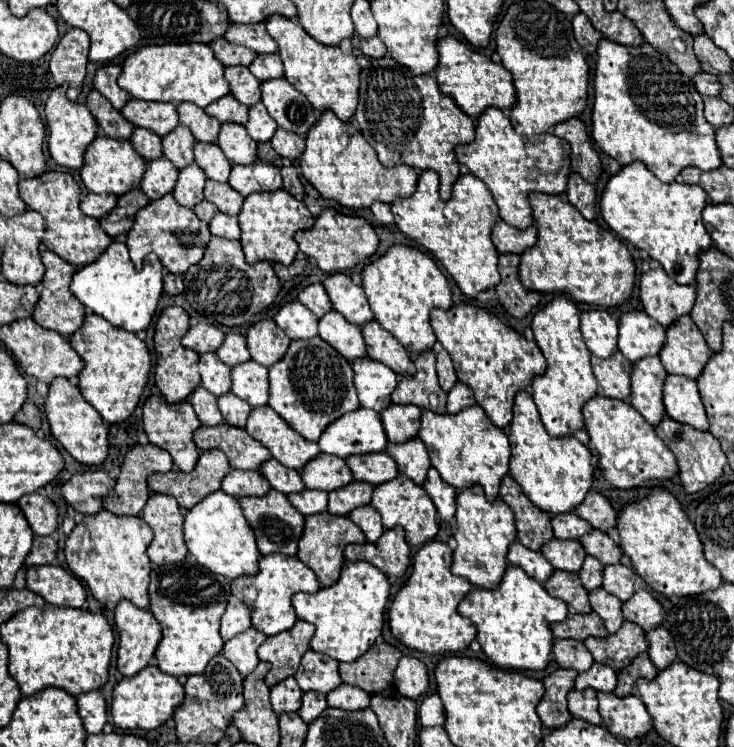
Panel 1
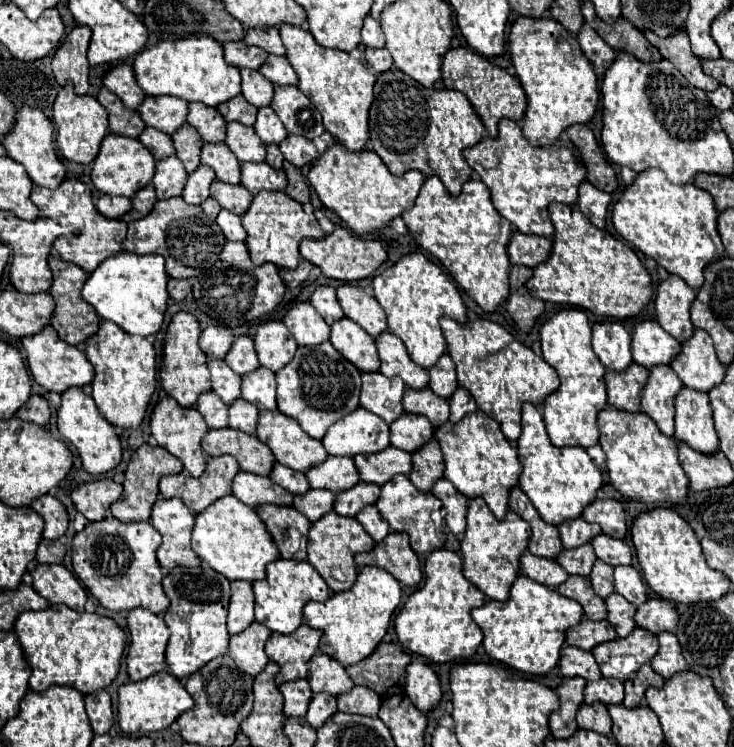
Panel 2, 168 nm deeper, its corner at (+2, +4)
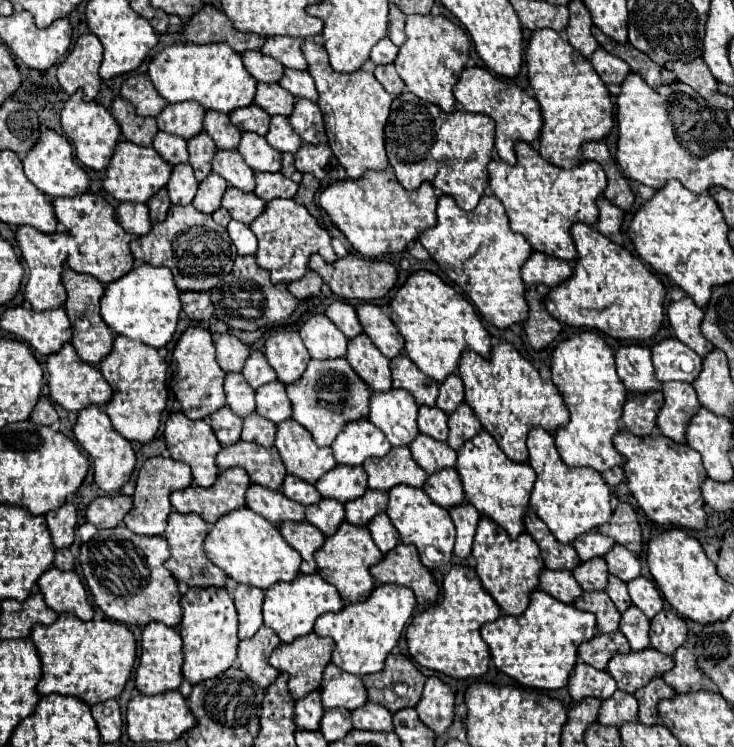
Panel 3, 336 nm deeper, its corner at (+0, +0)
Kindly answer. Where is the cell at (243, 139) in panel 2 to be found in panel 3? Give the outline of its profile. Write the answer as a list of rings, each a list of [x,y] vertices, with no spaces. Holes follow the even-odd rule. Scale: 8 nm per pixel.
[[[243,133],[239,153],[253,171],[281,171],[283,155],[277,149],[273,149],[265,137],[257,133]]]

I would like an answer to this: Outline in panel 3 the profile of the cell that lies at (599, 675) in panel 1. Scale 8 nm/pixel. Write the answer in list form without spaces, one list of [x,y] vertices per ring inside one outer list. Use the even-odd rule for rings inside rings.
[[[615,691],[613,697],[601,703],[601,711],[599,711],[601,725],[621,727],[623,723],[635,723],[635,721],[637,721],[637,699],[633,695]]]

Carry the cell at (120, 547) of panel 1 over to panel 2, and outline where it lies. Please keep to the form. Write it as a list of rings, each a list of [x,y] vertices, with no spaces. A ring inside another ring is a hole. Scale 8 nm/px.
[[[115,517],[91,521],[73,537],[73,571],[105,609],[129,611],[131,607],[143,607],[153,613],[165,613],[169,599],[163,593],[163,573],[155,557],[159,545],[161,535],[149,521],[123,523]]]

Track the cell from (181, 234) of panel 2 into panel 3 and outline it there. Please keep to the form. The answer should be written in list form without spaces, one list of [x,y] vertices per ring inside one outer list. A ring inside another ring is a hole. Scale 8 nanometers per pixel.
[[[171,205],[163,223],[155,223],[149,235],[131,241],[131,253],[139,263],[169,267],[179,291],[209,291],[217,287],[223,275],[231,273],[237,257],[227,229],[217,225],[211,215],[197,211],[193,205]]]

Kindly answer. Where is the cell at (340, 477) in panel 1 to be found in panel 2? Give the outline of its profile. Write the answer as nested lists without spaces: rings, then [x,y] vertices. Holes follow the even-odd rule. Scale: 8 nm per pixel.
[[[329,455],[323,465],[311,467],[307,473],[307,481],[315,489],[329,489],[333,493],[353,487],[359,481],[359,473],[351,457],[333,457]]]

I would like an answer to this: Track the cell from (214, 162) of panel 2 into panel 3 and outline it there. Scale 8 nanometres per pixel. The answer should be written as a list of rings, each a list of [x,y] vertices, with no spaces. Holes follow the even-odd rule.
[[[217,151],[213,157],[213,173],[241,191],[253,191],[255,187],[255,171],[241,159],[239,151]]]

